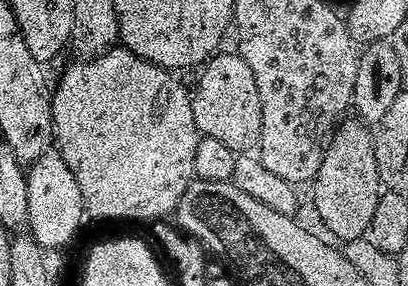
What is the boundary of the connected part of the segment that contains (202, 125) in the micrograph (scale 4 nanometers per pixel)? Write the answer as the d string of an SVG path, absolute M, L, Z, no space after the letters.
M237 52L219 53L210 59L201 71L202 79L198 82L198 91L193 91L192 101L194 104L194 119L196 128L202 138L220 140L224 148L228 148L236 156L246 156L257 147L262 135L262 125L264 124L264 112L260 104L260 88L256 88L256 76L252 76L252 68Z

